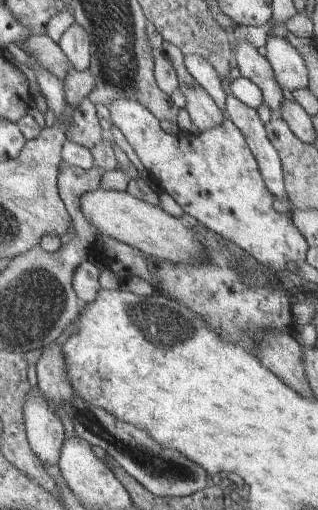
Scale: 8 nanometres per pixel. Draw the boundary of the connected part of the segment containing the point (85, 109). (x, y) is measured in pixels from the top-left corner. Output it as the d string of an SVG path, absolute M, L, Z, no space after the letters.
M87 97L82 99L73 116L74 130L67 133L67 139L91 151L91 147L102 142L99 117L94 103Z

